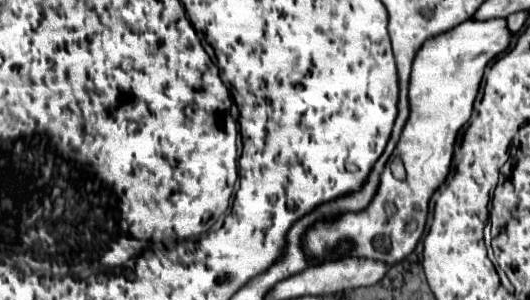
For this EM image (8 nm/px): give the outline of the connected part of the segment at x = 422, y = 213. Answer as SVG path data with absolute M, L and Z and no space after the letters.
M505 19L497 21L465 21L449 33L441 33L425 41L413 61L409 79L409 107L411 113L397 143L397 155L401 157L407 177L397 181L391 175L389 163L381 175L379 191L365 209L365 213L345 213L335 221L317 223L305 237L305 251L309 257L327 255L339 241L349 239L355 243L355 257L371 257L389 265L405 259L421 239L429 213L429 199L447 179L451 171L455 141L459 131L473 115L473 101L477 97L485 65L499 53L509 49L513 33L505 25Z

